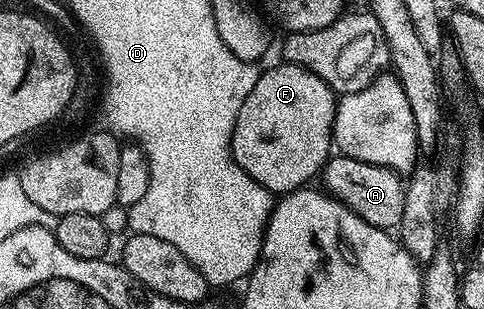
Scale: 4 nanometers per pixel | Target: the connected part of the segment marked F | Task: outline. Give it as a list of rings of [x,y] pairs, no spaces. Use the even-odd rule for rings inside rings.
[[[278,62],[278,67],[269,67],[260,72],[255,89],[247,93],[239,117],[235,117],[235,129],[231,137],[233,159],[259,185],[263,185],[274,196],[288,195],[300,187],[312,184],[330,159],[333,146],[333,118],[337,112],[338,96],[315,73],[294,63]]]

